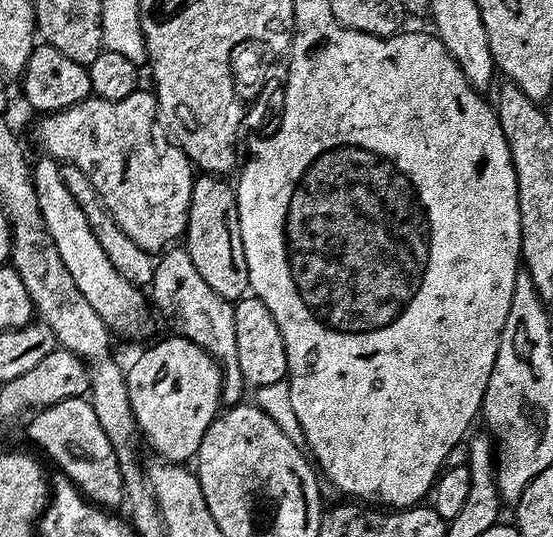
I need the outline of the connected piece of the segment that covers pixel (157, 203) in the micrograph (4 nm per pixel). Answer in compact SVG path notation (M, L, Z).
M136 90L128 94L128 98L119 100L102 100L91 95L89 100L76 102L76 106L68 106L59 112L47 112L35 126L34 136L42 147L41 151L51 160L75 164L84 170L106 213L118 223L124 234L128 234L128 238L132 238L132 242L136 242L136 246L151 254L161 254L186 235L196 172L190 169L190 160L182 153L185 151L172 143L160 123L157 96L153 91L142 91Z

